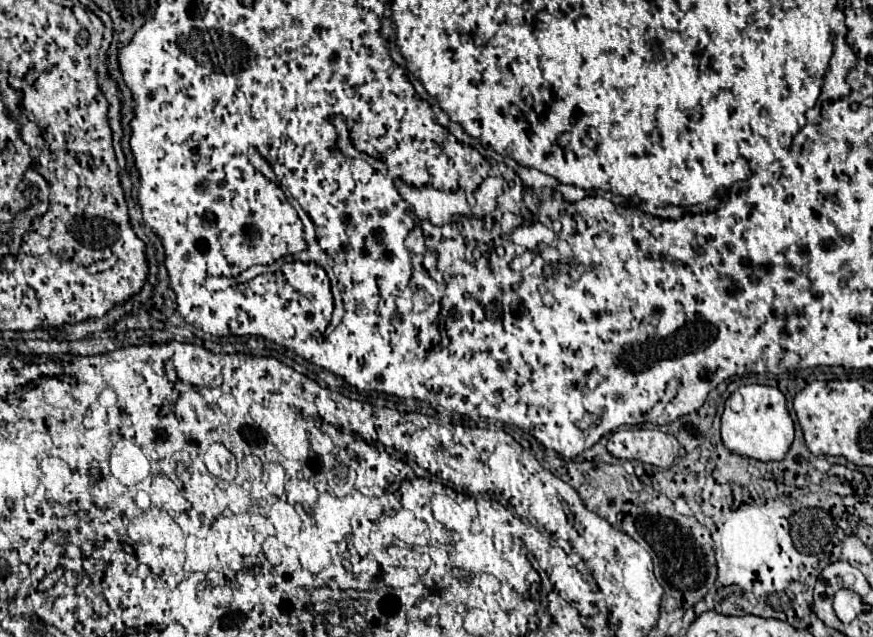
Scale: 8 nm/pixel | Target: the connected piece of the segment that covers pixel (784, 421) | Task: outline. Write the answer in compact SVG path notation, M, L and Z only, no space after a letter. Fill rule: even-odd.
M747 384L739 388L739 394L743 396L743 410L733 412L725 410L721 416L721 438L723 444L747 458L757 458L761 462L769 460L781 460L787 450L791 448L795 426L787 410L787 400L779 388L773 386L761 386L761 384Z

